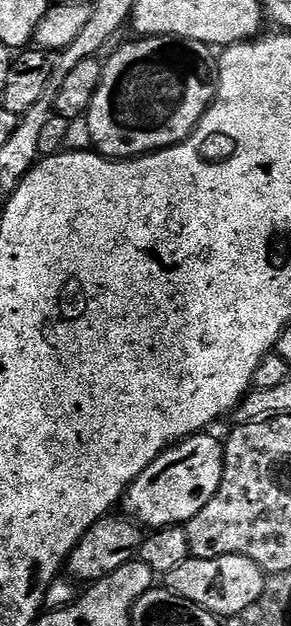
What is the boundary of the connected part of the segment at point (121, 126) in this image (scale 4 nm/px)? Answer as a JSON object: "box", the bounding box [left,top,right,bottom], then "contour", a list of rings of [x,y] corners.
{"box":[86,36,218,160],"contour":[[[145,36],[143,38],[132,38],[129,44],[124,44],[109,60],[103,61],[104,73],[100,79],[98,90],[90,102],[86,113],[86,119],[90,126],[90,138],[92,148],[99,152],[101,156],[108,157],[109,160],[131,160],[137,156],[147,156],[150,152],[161,152],[163,148],[169,148],[175,144],[180,144],[187,136],[191,136],[193,130],[198,126],[198,122],[206,114],[206,110],[212,105],[216,98],[216,81],[218,79],[218,68],[214,63],[213,49],[202,42],[194,42],[186,38],[177,36]]]}

